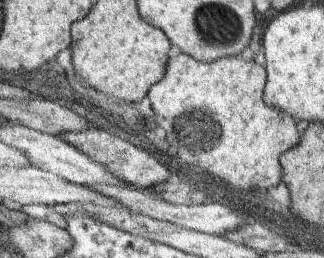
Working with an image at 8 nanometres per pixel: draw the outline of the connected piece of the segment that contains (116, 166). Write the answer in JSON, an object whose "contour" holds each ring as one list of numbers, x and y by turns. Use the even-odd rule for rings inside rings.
{"contour":[[90,127,82,131,60,132,56,136,74,146,77,150,84,152,84,155,87,155,90,159,98,162,120,182,124,182,137,190,148,189,174,178,167,167,160,164,148,152,142,151,142,149,135,147,128,141,113,136,100,128]]}

